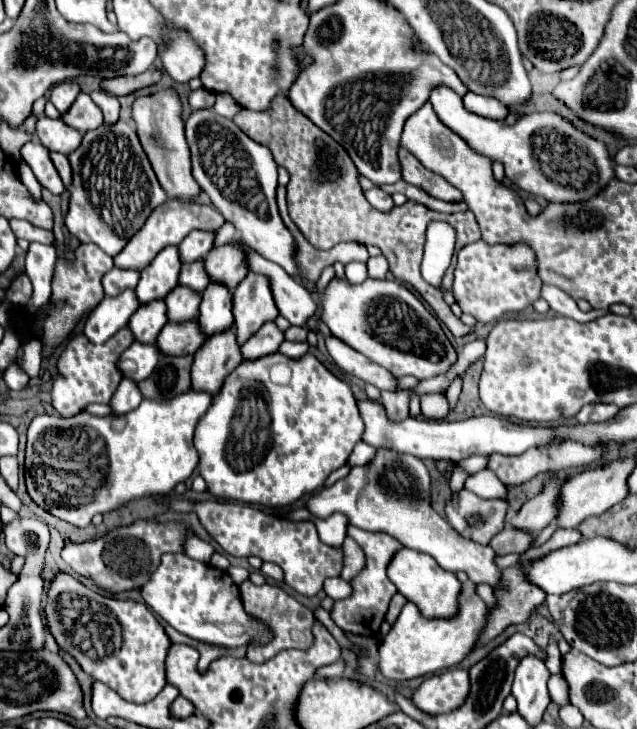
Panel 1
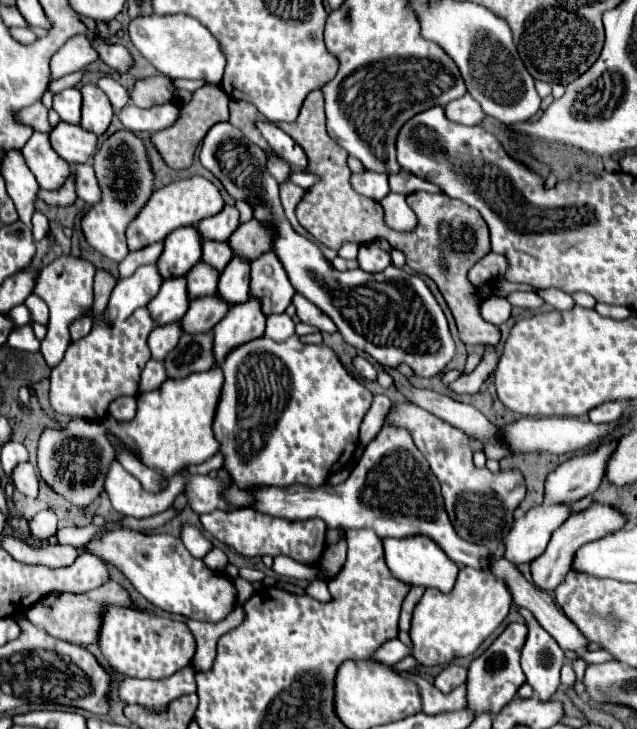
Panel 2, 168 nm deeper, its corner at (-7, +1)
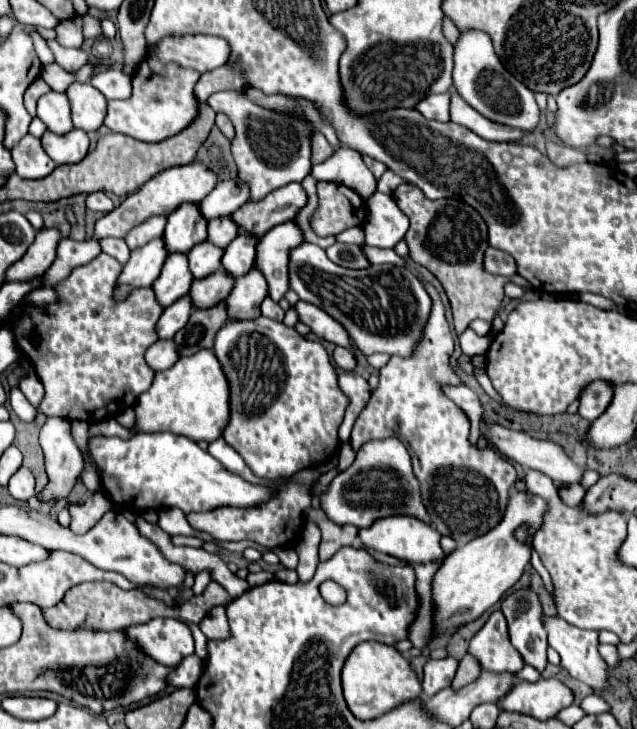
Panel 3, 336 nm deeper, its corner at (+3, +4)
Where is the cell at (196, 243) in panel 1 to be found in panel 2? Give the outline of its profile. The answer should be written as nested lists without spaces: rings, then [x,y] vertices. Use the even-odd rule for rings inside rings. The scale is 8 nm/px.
[[[225,207],[215,217],[207,217],[197,225],[203,241],[227,241],[227,237],[237,229],[239,213],[235,207]]]

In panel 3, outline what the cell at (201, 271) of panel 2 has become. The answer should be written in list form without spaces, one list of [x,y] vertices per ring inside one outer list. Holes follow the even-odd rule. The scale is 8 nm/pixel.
[[[209,240],[199,242],[189,250],[189,268],[195,278],[205,278],[213,274],[217,268],[221,268],[221,258],[223,258],[223,248],[213,246]]]

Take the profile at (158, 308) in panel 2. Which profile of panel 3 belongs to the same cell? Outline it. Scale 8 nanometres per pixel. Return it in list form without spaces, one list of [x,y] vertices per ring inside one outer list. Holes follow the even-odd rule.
[[[173,252],[165,260],[165,266],[163,266],[159,278],[153,282],[153,290],[155,290],[161,306],[167,308],[189,292],[189,286],[195,278],[187,264],[189,264],[187,254],[181,254],[181,252]]]

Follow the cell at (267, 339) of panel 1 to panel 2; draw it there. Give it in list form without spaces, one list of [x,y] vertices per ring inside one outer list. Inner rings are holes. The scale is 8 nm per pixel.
[[[281,313],[281,315],[269,315],[267,317],[267,329],[265,329],[265,337],[273,339],[273,341],[285,341],[287,337],[295,335],[295,323],[291,321],[289,315]]]

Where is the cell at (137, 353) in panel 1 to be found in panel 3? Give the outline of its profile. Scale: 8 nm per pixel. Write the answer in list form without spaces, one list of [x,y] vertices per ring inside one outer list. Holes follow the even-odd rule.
[[[189,294],[183,296],[183,298],[179,298],[169,308],[165,308],[165,312],[161,314],[161,318],[157,322],[157,334],[159,334],[159,338],[173,338],[173,334],[185,326],[185,322],[189,320],[189,316],[191,316],[193,310],[195,310],[195,306],[193,306]]]

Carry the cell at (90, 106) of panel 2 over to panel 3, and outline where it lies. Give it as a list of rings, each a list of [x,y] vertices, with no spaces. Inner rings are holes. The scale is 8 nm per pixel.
[[[73,82],[65,94],[71,104],[73,126],[85,132],[99,130],[99,126],[105,120],[105,110],[107,110],[105,96],[99,90],[95,90],[89,82],[85,84]]]

